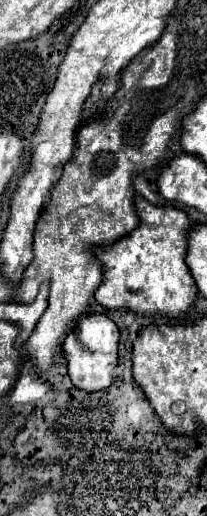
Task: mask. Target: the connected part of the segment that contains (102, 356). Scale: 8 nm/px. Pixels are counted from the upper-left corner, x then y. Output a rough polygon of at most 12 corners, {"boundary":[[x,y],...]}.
{"boundary":[[107,314],[81,316],[63,342],[71,382],[111,386],[119,330]]}

